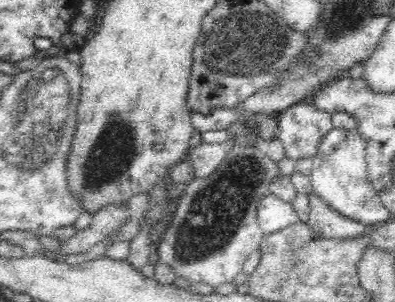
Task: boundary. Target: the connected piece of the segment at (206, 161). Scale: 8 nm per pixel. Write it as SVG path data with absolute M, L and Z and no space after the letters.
M195 141L186 154L193 167L193 176L209 176L226 157L228 147L221 143L203 143Z

